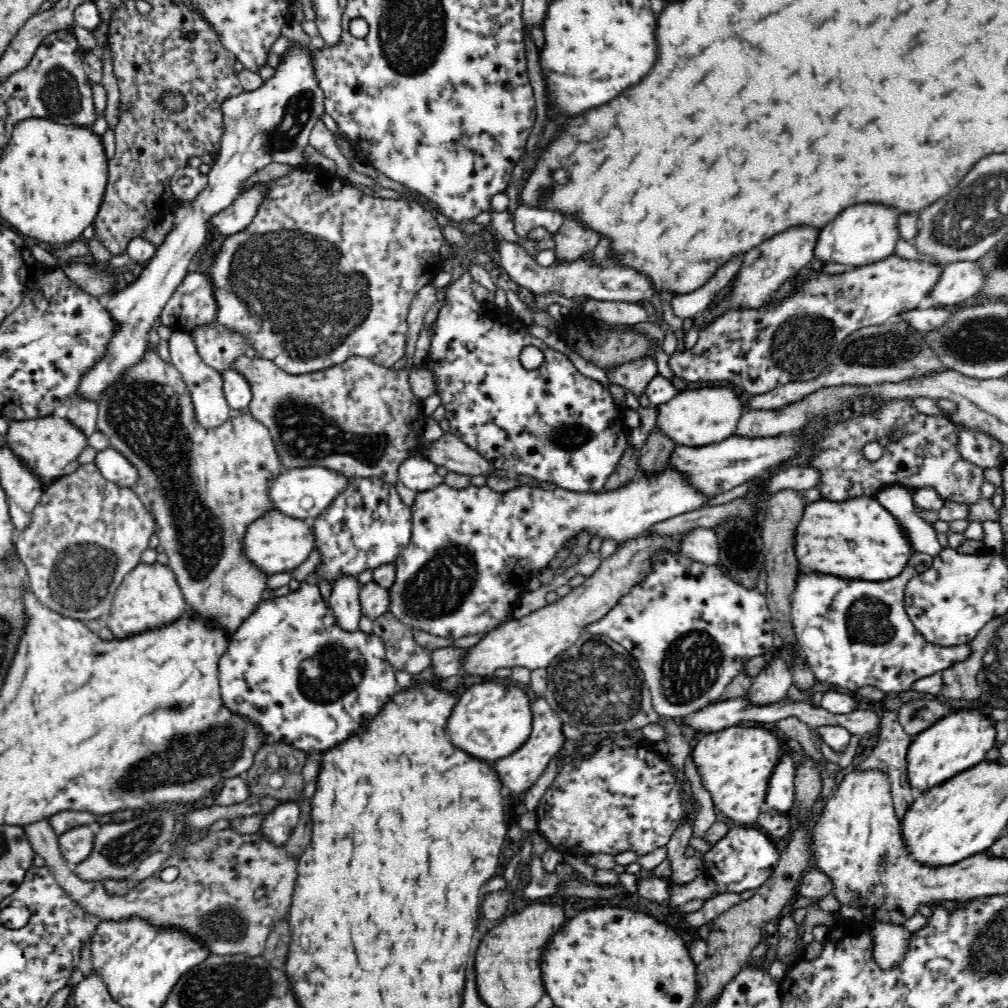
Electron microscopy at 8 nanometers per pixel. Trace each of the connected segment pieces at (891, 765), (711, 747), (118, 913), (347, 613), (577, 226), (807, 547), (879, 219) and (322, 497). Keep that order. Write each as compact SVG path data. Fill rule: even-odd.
M886 711L882 720L880 720L880 726L877 734L877 740L875 740L872 748L869 752L866 752L860 756L856 764L850 768L852 771L861 771L862 769L882 769L888 779L890 779L891 797L893 800L894 810L898 820L902 821L902 816L906 814L908 808L912 802L914 802L914 796L912 796L912 788L907 779L907 763L906 756L908 756L908 748L912 742L912 737L909 735L897 720L896 711Z
M732 726L718 732L706 733L694 743L691 757L704 788L711 794L716 811L744 826L756 826L758 816L763 810L762 804L765 802L770 776L780 761L783 750L789 746L773 726Z
M48 819L34 822L24 826L23 829L35 853L44 858L45 864L54 873L58 884L74 899L74 902L82 905L87 913L100 917L102 921L121 921L130 917L140 917L157 927L178 929L178 931L182 929L208 946L212 955L245 954L248 957L262 957L274 922L287 916L293 899L298 858L288 854L285 846L270 844L267 838L258 832L238 834L233 828L219 831L210 831L209 828L180 846L170 857L161 862L160 868L154 874L150 874L146 880L136 884L132 890L128 890L122 896L111 896L106 892L102 882L82 880L73 873L73 867L62 856L58 835L54 833ZM168 866L176 866L179 870L179 875L172 882L160 879L160 873Z
M348 574L338 577L332 585L328 600L336 623L346 631L358 630L358 621L362 618L360 606L360 583Z
M570 216L554 234L556 262L574 262L574 259L585 258L584 254L595 250L602 237L582 224L577 216Z
M857 496L842 502L834 502L824 498L812 501L804 506L802 520L796 526L796 556L798 562L804 566L798 566L802 572L824 572L824 574L834 574L840 578L850 578L850 580L872 580L872 582L882 582L896 578L910 556L914 553L906 531L898 523L898 519L886 510L874 497Z
M858 204L846 208L834 222L820 230L814 249L814 261L828 268L854 268L872 265L883 258L894 255L894 249L901 239L898 218L901 213L882 204Z
M309 466L302 469L284 469L268 486L268 495L272 501L272 509L276 509L292 518L306 519L320 516L338 498L348 484L346 477L323 466Z

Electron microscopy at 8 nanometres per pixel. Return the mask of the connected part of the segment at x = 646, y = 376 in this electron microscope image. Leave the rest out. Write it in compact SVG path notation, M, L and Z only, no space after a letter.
M644 357L622 363L608 369L605 373L612 384L619 384L630 390L636 398L645 392L648 383L658 374L655 357Z

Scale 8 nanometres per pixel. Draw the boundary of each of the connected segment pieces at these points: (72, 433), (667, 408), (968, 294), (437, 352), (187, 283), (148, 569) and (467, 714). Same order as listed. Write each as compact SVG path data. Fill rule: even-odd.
M44 417L43 419L9 420L9 429L5 434L5 442L22 459L22 464L32 469L32 473L43 481L44 486L58 482L64 475L62 469L66 468L72 460L86 448L87 437L67 418Z
M732 387L683 388L672 400L657 405L656 425L677 445L706 446L734 435L744 407L738 391Z
M956 262L943 267L941 278L928 296L937 304L958 304L980 293L986 281L979 262Z
M469 257L461 259L461 267L466 270L461 278L447 286L444 297L449 304L439 310L432 324L430 352L422 362L437 378L436 393L445 407L450 432L477 450L496 469L506 470L510 475L526 474L574 492L602 492L628 446L630 429L622 421L622 411L612 398L615 390L582 375L566 355L531 336L512 311L496 308L494 302L477 301L472 295L473 278L467 270ZM530 345L544 353L543 364L532 370L526 369L518 357Z
M190 272L176 287L165 307L165 323L174 333L186 333L200 325L209 325L216 318L214 283L209 276Z
M156 561L140 563L133 568L118 586L106 616L102 616L115 638L133 637L141 632L169 625L182 617L190 616L183 592L175 574L168 565Z
M483 682L474 684L462 694L457 700L457 706L449 717L448 736L454 746L466 750L472 757L478 758L484 762L493 764L502 758L510 757L515 751L518 751L530 738L533 726L533 713L531 708L532 702L528 694L520 686L510 686L510 684L496 684L494 682Z

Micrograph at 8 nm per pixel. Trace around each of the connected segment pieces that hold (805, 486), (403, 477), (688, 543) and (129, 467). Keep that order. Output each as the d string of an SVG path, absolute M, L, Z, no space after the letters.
M788 467L776 472L767 482L767 492L774 494L782 489L810 490L819 484L820 471L814 467Z
M424 456L410 457L399 466L397 478L406 488L417 493L432 490L435 486L444 483L445 478L436 473L433 462Z
M700 527L684 533L680 537L679 554L708 566L720 565L718 564L720 546L716 531Z
M113 448L98 451L93 463L99 468L102 477L121 488L133 487L138 482L136 467Z

